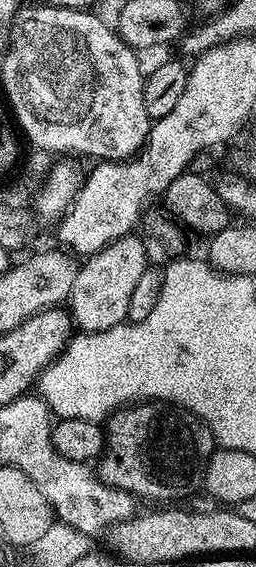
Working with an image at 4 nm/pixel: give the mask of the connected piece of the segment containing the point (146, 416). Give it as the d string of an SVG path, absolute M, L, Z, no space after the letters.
M155 401L130 405L117 411L107 424L106 434L107 448L98 463L100 478L141 500L186 498L196 486L199 488L203 484L208 458L214 450L212 431L202 420L175 405Z

